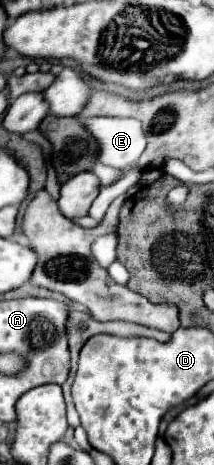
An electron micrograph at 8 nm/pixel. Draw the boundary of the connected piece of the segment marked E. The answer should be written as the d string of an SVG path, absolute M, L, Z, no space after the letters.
M86 118L96 142L100 142L100 162L114 168L132 166L146 150L146 136L138 120L132 118Z

